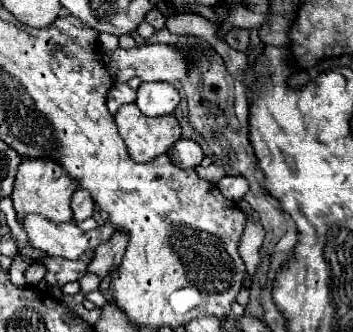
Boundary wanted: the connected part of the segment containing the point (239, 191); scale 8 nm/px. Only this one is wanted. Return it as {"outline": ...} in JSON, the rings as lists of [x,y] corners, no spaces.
{"outline":[[[225,176],[223,180],[217,182],[217,188],[221,190],[221,194],[233,202],[239,202],[243,198],[243,194],[247,192],[247,180],[241,176]]]}

